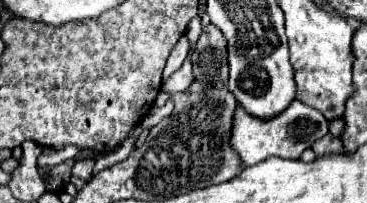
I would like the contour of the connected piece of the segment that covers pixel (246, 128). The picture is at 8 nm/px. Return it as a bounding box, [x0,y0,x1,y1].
[233,100,329,166]

